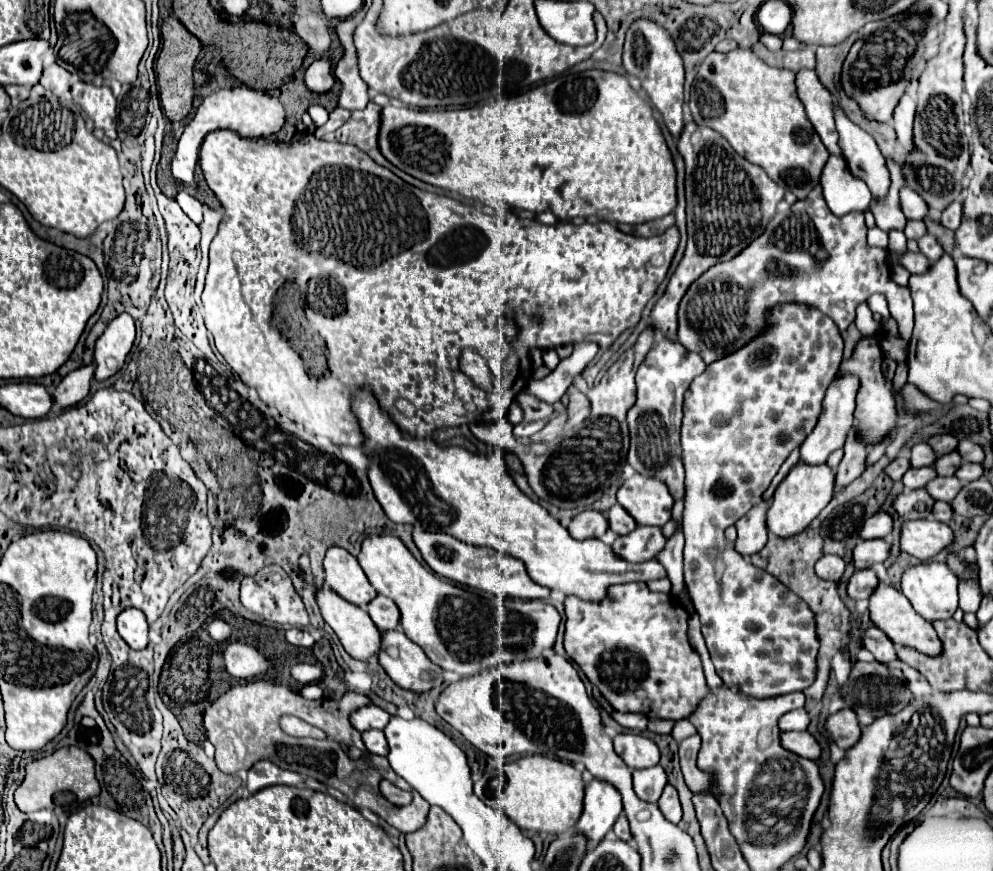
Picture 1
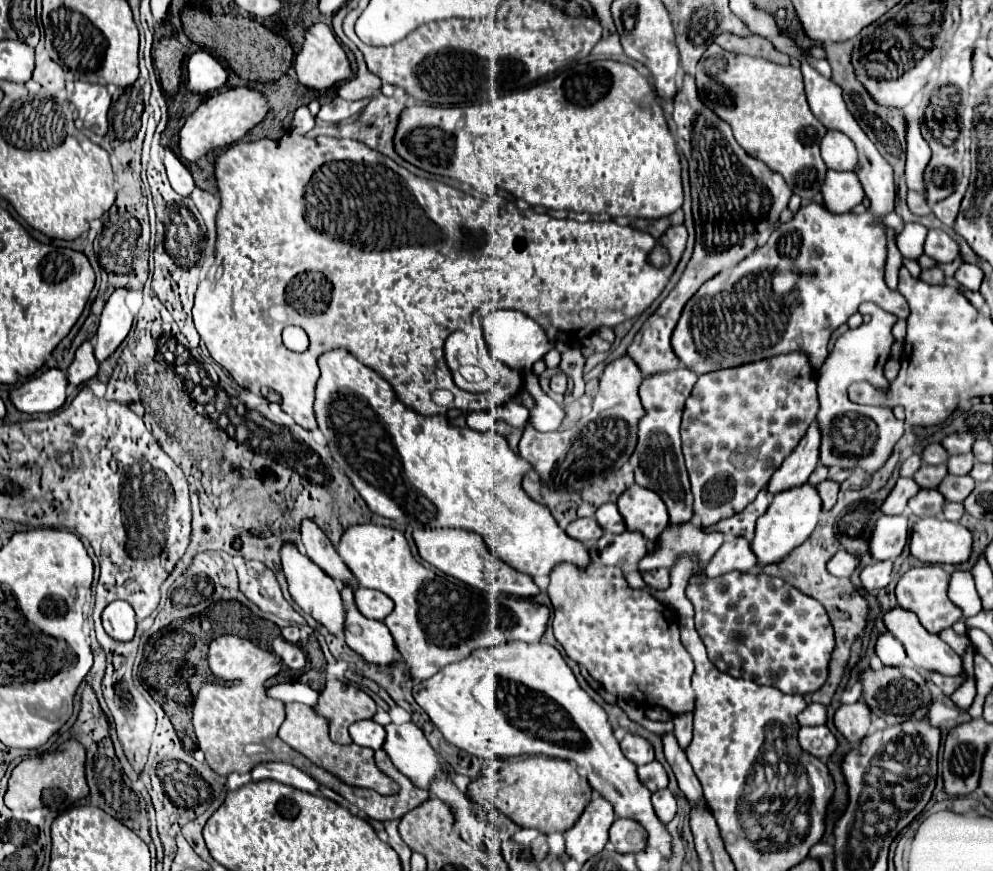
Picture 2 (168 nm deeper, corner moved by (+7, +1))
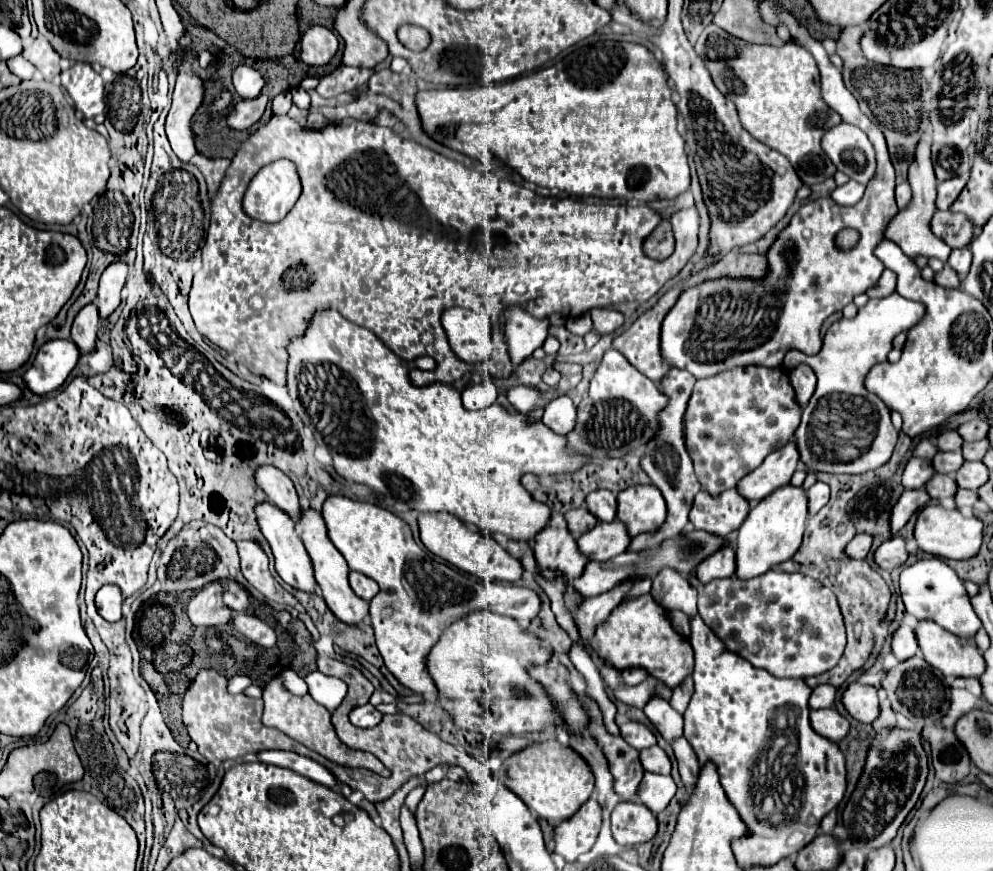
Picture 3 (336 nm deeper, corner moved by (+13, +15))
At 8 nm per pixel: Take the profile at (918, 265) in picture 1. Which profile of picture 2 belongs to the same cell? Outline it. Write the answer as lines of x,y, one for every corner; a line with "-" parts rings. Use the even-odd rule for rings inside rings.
933,267
933,269
923,269
923,273
921,273
921,279
923,281
927,281
929,285
945,285
947,283
947,279
945,279
945,275
943,275
943,271
939,269
939,267

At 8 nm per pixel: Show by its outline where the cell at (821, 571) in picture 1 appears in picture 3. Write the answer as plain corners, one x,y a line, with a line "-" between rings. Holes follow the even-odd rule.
859,533
855,535
849,543
847,543
847,555
851,559
865,559
869,549
871,549
871,543
873,543
873,537
871,535
865,535
865,533

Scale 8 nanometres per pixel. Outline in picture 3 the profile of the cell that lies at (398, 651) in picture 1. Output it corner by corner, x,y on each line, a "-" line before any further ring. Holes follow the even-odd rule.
305,509
299,525
301,525
301,539
303,539
303,543
305,543
305,547
307,547
309,555
311,555
311,561
313,561
313,567
315,567
315,579
317,579
317,583
321,587
321,595
323,595
327,607
331,609
331,613
339,621
357,627
359,623
363,623
369,617
369,603
355,597
355,593
351,591
349,581
347,581
349,565
343,559
343,555
331,545
331,541
327,537
325,523
323,523
323,517
313,509

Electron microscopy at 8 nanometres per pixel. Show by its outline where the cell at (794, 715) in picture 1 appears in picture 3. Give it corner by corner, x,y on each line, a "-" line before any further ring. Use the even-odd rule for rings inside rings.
817,685
813,689
813,693
811,693
811,701
809,701
811,709
827,709
827,707
831,707
833,701
835,701
835,691
837,689
833,685

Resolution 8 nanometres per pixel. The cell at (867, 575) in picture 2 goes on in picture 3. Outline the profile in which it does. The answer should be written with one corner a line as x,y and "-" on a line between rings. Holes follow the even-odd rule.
891,537
889,541
885,541
883,545
877,547
877,551
873,553
873,561
885,569
891,571
899,565
903,565
907,561
907,549
905,549
905,539
903,537

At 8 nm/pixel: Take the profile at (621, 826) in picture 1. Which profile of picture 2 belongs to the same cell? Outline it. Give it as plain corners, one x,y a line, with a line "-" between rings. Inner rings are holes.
615,819
609,831
609,841
617,853
639,853
645,849
647,831
633,819

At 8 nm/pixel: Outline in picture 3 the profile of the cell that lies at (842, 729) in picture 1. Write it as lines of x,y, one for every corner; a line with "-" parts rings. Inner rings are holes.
851,683
841,697
847,713
859,723
871,723
879,713
879,697
877,689
861,683

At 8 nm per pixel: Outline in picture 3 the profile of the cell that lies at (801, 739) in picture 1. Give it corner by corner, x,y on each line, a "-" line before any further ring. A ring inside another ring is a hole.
819,709
811,711
811,727
821,737
827,737
831,741
841,741
841,737
849,731
849,721
841,717
835,709

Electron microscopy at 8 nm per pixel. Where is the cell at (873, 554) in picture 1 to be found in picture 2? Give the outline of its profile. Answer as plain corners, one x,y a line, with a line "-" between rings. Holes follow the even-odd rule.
885,515
875,523
873,539
869,543
871,555
875,561
897,559
907,543
907,521
905,515

